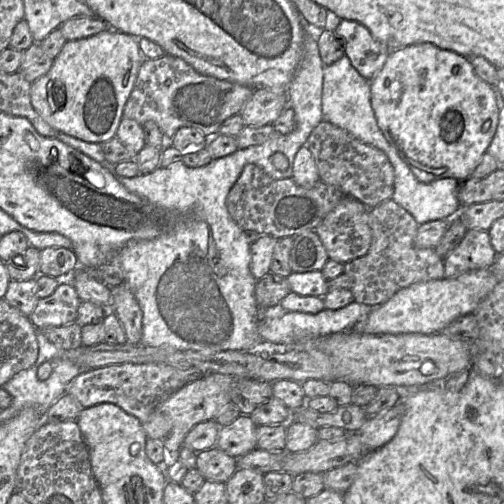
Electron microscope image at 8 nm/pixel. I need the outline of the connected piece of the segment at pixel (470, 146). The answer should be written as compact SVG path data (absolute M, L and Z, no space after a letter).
M432 43L391 49L383 66L369 83L371 107L378 127L420 182L430 183L440 178L464 181L470 178L495 133L499 108L495 88L475 74L468 58Z

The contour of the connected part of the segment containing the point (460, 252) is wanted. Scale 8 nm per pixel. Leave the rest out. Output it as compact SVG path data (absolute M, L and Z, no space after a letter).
M468 230L461 242L443 259L444 278L491 268L497 255L488 231Z

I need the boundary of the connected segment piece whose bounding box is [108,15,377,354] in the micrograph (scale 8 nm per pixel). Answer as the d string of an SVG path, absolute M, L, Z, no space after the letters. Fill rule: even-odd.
M301 15L301 25L304 30L304 42L303 42L303 54L301 61L296 68L292 80L287 88L288 93L288 106L294 110L296 126L295 129L289 134L278 134L269 138L262 144L251 146L245 149L239 149L233 152L230 155L224 156L222 158L213 159L205 166L191 168L186 166L183 162L176 162L167 167L158 167L154 171L148 174L139 174L135 177L124 177L124 176L115 176L115 178L130 192L135 193L153 204L162 206L171 211L176 212L179 215L178 226L171 233L159 236L151 240L136 240L130 241L119 250L117 250L112 259L108 262L118 264L124 274L124 285L129 288L129 290L134 294L140 308L142 311L142 337L140 344L148 347L160 347L160 348L170 348L177 351L196 351L202 354L212 354L221 351L233 350L233 351L255 351L261 350L262 346L295 346L297 342L318 337L324 336L332 333L338 333L345 330L352 330L354 327L363 321L368 314L377 306L369 306L365 304L352 301L349 305L336 309L324 309L323 311L317 314L308 314L303 312L288 312L280 309L277 310L262 310L255 297L255 286L257 280L253 277L250 270L251 254L250 254L250 242L245 234L245 231L241 229L236 222L230 216L227 206L226 199L227 196L239 178L244 166L246 164L255 164L260 167L268 176L276 180L284 180L292 177L293 172L293 162L297 151L306 144L306 141L311 133L311 131L317 126L319 122L322 121L322 109L321 109L321 96L322 96L322 83L323 83L323 68L324 64L321 61L317 41L324 29L317 28L309 23ZM275 153L282 153L288 159L289 166L285 171L280 171L276 169L272 163L272 156Z

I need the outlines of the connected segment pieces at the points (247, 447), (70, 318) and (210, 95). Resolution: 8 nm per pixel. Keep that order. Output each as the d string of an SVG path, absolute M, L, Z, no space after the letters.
M240 415L219 429L217 445L227 454L239 458L257 448L258 425L249 415Z
M60 282L55 291L39 299L29 316L37 329L61 327L76 321L81 300L71 282Z
M165 53L160 58L143 59L134 87L124 106L123 118L135 120L141 127L146 121L154 121L167 141L181 127L196 128L206 138L210 139L218 134L218 129L223 121L240 113L253 92L254 89L251 87L202 75L181 58Z

